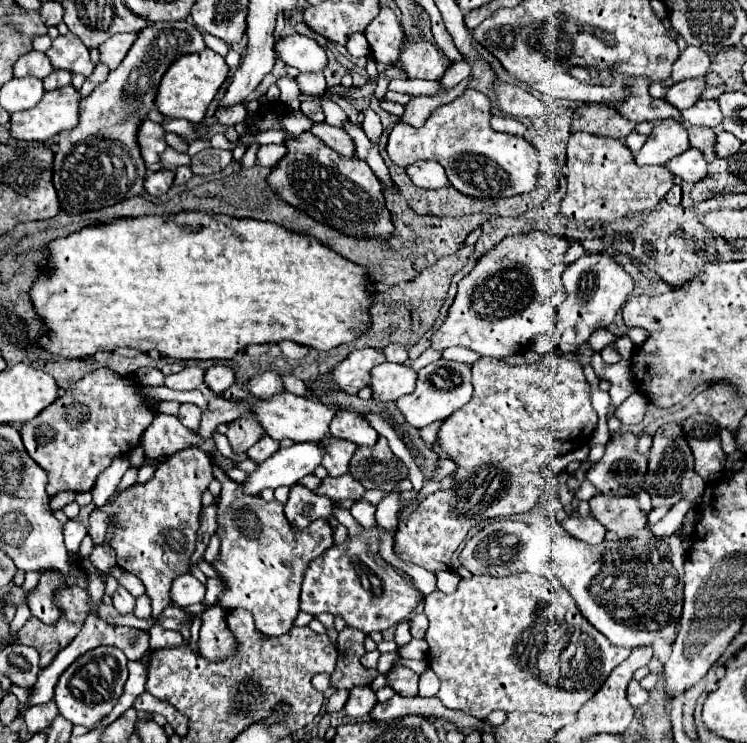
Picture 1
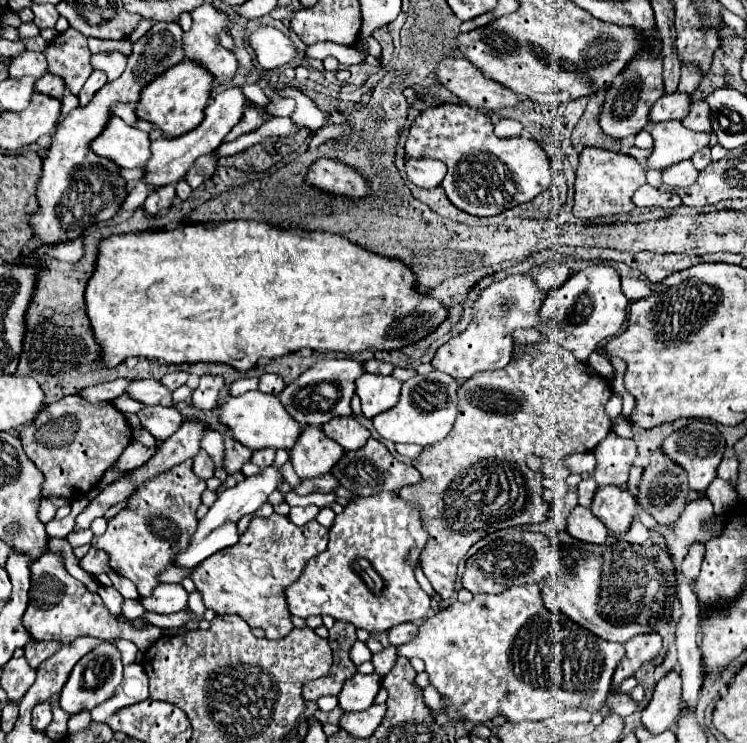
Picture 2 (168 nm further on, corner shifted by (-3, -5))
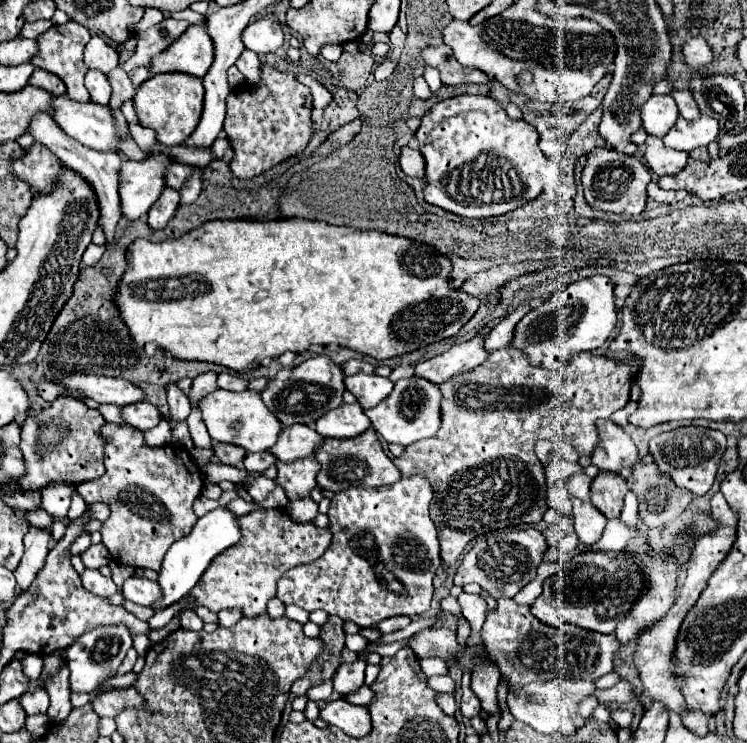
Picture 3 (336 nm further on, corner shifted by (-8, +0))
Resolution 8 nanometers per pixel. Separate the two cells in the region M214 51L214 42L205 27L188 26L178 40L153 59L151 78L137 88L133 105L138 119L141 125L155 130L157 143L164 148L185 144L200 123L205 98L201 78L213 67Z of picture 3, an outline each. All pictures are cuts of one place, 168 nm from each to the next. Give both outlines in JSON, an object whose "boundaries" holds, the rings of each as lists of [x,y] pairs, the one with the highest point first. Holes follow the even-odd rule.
{"boundaries":[[[[191,25],[151,63],[151,74],[186,73],[204,78],[213,67],[214,42],[205,27]]],[[[167,72],[151,75],[136,90],[133,105],[143,126],[154,129],[157,143],[166,146],[185,144],[200,123],[203,112],[205,88],[198,76],[186,73]]]]}

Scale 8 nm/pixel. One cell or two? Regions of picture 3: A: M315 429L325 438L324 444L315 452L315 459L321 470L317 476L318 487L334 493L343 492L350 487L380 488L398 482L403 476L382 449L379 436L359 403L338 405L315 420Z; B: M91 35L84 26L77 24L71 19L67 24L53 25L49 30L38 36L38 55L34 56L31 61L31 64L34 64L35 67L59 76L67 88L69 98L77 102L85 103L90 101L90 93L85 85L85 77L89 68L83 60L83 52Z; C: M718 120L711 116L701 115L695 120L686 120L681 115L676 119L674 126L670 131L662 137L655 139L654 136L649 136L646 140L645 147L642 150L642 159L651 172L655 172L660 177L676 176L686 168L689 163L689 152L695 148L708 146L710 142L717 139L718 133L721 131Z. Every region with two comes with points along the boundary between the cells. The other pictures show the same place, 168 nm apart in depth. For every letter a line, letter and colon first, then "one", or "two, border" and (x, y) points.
A: two, border (370, 429), (353, 437), (327, 437), (325, 439)
B: one
C: two, border (661, 139), (668, 148), (688, 152)

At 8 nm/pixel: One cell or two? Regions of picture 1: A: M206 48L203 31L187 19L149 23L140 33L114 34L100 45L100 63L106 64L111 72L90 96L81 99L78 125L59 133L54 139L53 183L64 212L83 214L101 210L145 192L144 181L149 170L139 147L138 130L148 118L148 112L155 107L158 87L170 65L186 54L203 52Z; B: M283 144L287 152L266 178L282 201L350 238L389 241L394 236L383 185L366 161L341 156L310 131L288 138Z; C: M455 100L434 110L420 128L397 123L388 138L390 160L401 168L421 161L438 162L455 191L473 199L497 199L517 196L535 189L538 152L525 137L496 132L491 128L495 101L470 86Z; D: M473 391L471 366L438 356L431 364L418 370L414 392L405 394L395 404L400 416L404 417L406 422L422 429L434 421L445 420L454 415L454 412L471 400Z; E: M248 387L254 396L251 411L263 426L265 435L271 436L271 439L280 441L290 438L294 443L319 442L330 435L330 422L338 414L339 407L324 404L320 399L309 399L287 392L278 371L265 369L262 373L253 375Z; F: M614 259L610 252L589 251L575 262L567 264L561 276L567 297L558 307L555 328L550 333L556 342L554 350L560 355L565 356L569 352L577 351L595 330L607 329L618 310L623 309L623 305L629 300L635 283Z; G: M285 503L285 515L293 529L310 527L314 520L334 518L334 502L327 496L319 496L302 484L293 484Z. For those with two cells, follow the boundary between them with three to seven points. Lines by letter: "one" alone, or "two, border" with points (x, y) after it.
A: two, border (137, 33), (137, 38), (133, 44), (119, 63), (111, 70)
B: one
C: one
D: one
E: two, border (286, 392), (280, 392), (267, 399), (261, 397), (254, 399)
F: one
G: one

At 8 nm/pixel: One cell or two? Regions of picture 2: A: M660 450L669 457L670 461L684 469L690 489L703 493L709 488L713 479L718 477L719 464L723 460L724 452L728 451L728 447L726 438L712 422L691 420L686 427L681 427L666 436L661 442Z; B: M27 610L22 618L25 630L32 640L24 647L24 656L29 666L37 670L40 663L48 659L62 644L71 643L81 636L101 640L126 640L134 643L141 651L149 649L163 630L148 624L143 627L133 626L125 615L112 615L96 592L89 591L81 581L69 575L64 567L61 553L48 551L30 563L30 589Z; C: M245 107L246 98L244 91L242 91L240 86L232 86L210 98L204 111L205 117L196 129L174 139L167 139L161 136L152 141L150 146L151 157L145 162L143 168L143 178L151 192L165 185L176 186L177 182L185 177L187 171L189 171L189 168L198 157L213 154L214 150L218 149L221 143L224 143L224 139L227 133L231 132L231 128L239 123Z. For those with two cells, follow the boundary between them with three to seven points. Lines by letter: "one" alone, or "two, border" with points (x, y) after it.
A: one
B: two, border (32, 640), (56, 640), (62, 643)
C: one

